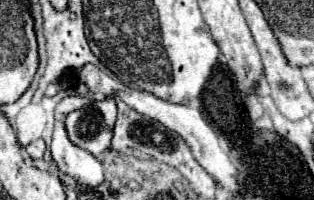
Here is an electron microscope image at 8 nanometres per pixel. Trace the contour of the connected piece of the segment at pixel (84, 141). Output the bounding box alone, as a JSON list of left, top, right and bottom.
[66,98,116,156]

